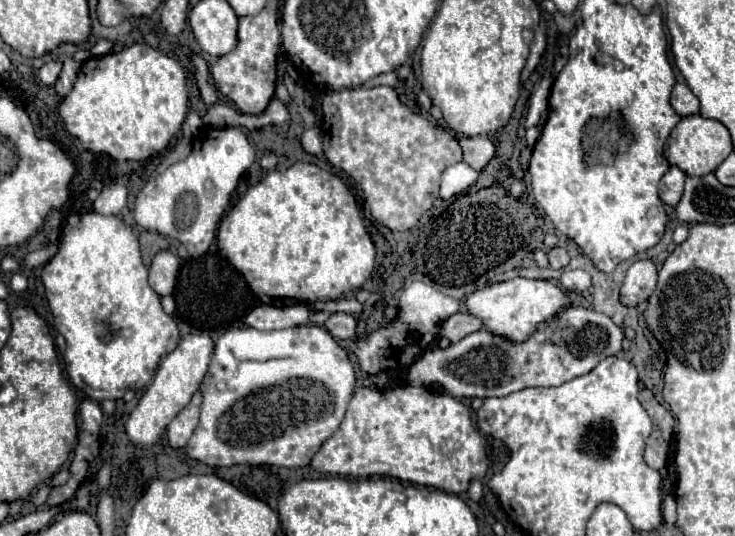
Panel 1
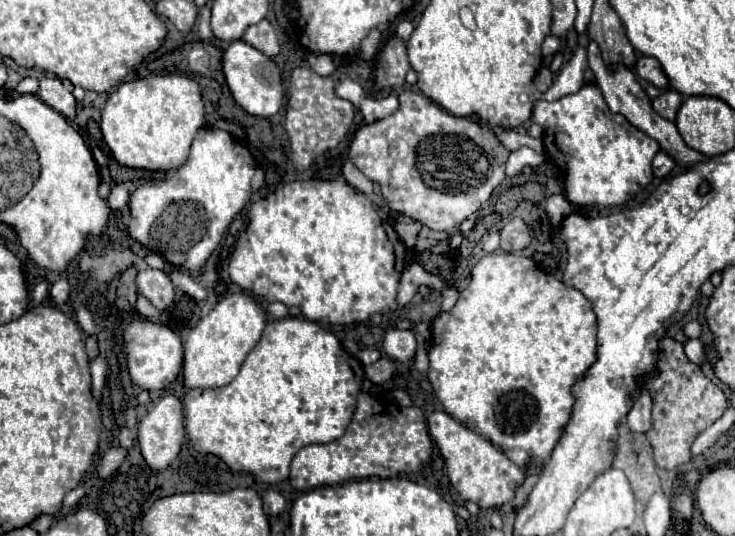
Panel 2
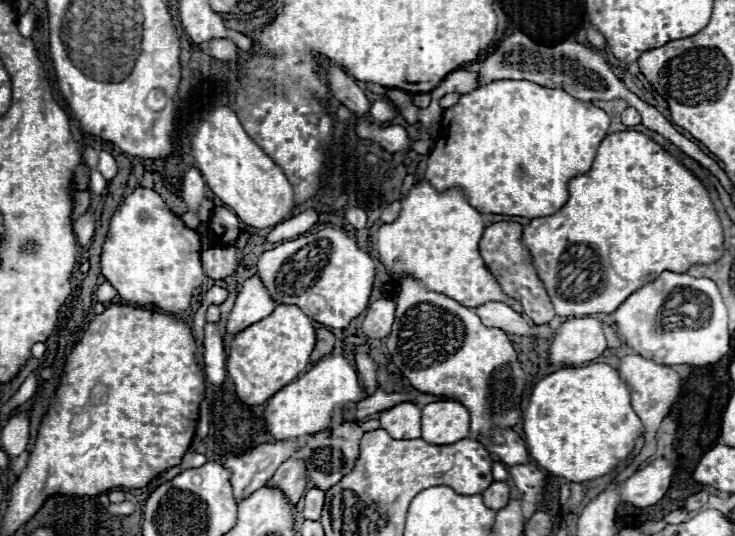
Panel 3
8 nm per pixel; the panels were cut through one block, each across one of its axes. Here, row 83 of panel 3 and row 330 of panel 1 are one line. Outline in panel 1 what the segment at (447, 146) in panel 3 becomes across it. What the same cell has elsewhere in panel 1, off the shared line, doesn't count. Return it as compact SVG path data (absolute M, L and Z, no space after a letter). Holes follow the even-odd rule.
M514 278L514 280L492 284L490 288L482 288L474 292L466 300L468 312L482 318L490 332L506 336L516 342L526 340L534 332L538 322L548 320L550 316L564 310L568 304L570 300L566 298L566 294L550 280L528 280L528 278Z

